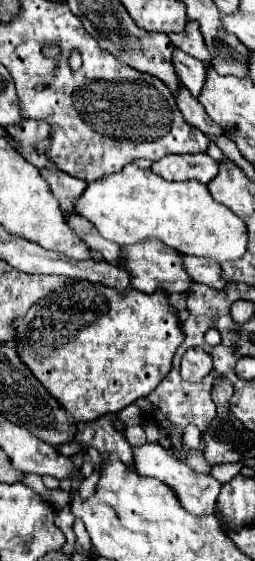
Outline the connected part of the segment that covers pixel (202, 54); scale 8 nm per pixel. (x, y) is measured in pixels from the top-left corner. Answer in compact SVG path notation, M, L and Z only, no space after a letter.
M189 21L183 33L171 33L169 39L177 49L189 53L191 57L195 57L195 59L199 59L203 63L209 63L211 55L209 55L205 43L203 43L203 37L201 37L197 21Z

